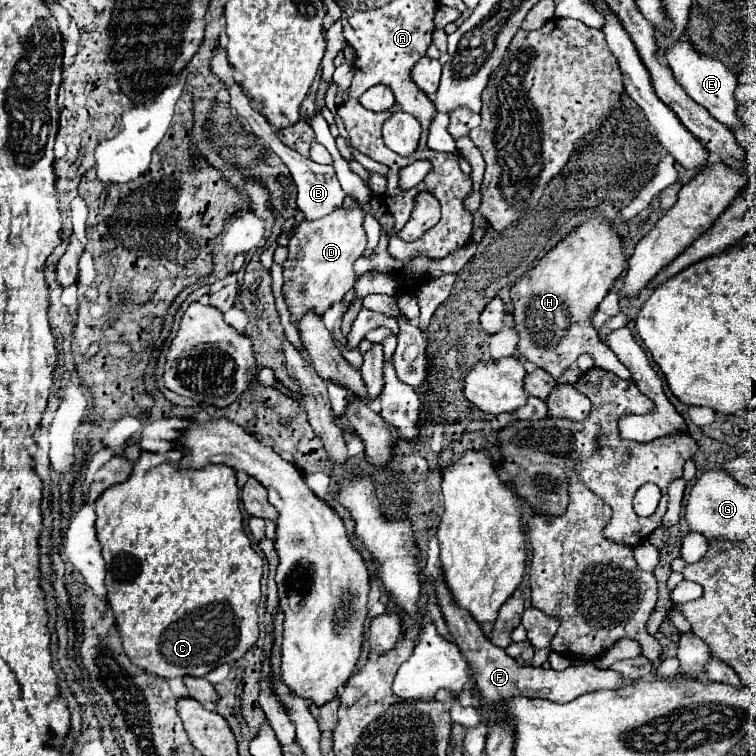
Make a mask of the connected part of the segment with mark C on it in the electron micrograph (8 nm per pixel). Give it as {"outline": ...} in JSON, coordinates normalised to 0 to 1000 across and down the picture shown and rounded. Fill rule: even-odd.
{"outline":[[[222,595],[217,601],[209,598],[188,598],[180,608],[175,627],[167,638],[159,638],[132,653],[127,661],[127,709],[135,722],[135,738],[140,743],[140,778],[143,778],[143,794],[153,817],[156,836],[161,841],[161,854],[169,870],[214,897],[235,897],[235,894],[270,894],[278,886],[288,884],[291,878],[307,878],[315,870],[323,868],[323,862],[336,854],[341,847],[341,796],[344,796],[344,765],[347,765],[347,738],[339,733],[339,728],[331,722],[331,714],[325,704],[320,701],[320,677],[317,677],[317,659],[315,659],[315,643],[312,643],[312,624],[304,622],[296,614],[275,614],[265,622],[241,622],[235,616],[238,611],[235,595]]]}

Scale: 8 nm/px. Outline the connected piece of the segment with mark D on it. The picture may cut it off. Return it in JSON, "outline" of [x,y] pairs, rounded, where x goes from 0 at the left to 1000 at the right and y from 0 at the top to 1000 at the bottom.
{"outline":[[[463,257],[455,262],[455,270],[439,283],[423,291],[402,291],[381,323],[381,344],[376,347],[376,392],[386,415],[386,429],[407,410],[429,415],[442,399],[450,399],[452,392],[468,378],[468,344],[479,339],[484,328],[481,310],[481,275]]]}

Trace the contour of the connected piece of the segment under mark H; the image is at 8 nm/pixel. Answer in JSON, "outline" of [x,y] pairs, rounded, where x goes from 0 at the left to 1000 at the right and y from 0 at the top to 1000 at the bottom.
{"outline":[[[788,286],[765,299],[675,384],[680,402],[677,418],[688,444],[685,468],[728,492],[733,500],[751,489],[770,468],[778,468],[786,474],[788,487],[833,503],[836,492],[823,479],[815,479],[812,466],[791,447],[778,426],[780,413],[791,407],[823,357],[823,320],[817,310],[810,307],[807,296],[796,286]]]}

